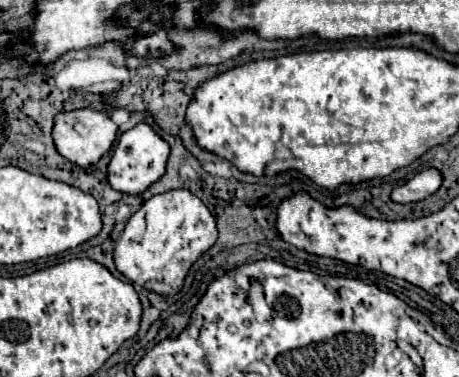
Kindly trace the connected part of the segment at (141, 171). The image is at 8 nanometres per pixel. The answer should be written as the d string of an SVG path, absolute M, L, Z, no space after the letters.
M138 123L130 131L122 133L122 137L118 141L118 147L114 151L114 157L112 157L110 165L108 165L108 181L120 193L140 195L142 191L146 191L146 187L150 187L154 181L158 181L164 175L168 155L170 155L168 143L162 141L152 131L150 125Z

